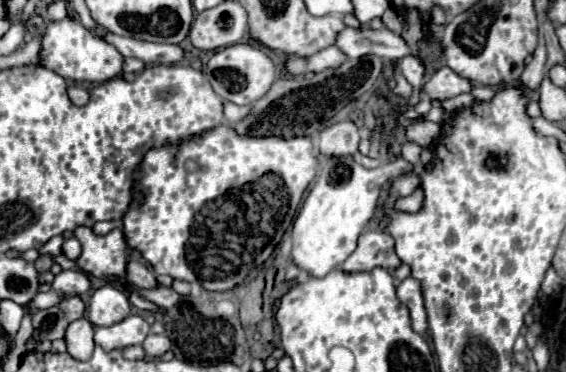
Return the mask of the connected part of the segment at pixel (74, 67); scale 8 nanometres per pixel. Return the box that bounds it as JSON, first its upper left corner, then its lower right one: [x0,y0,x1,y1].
[39,16,123,82]

